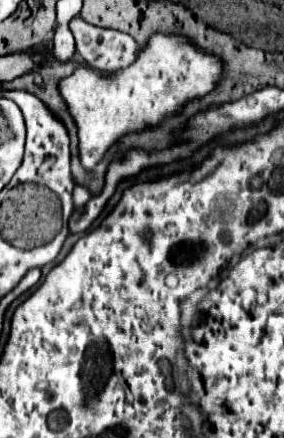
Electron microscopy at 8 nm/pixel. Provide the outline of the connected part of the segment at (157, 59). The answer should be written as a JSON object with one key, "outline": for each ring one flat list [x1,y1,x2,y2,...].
{"outline":[[153,33,147,43,139,47,135,63,127,69,101,73,91,67,77,67,69,77,59,81,59,93,77,125,77,137,81,143,79,159,83,169,95,171,119,137,139,133,145,127,157,127,165,113,179,115,187,101,202,98,213,91,219,83,223,64,217,55,205,53,205,49,185,35]]}

